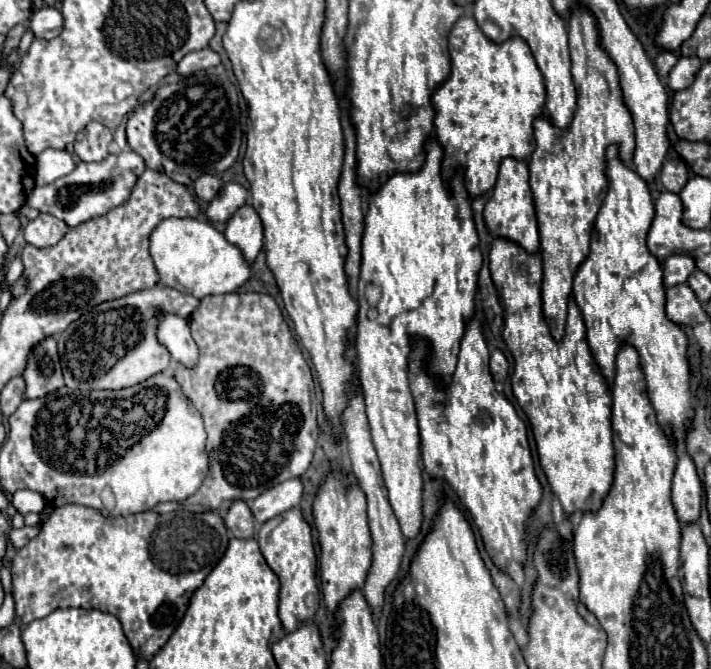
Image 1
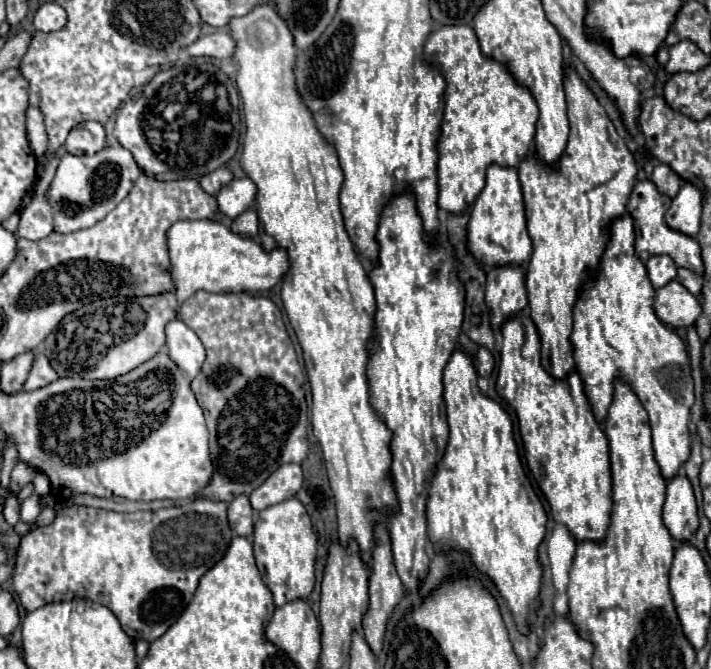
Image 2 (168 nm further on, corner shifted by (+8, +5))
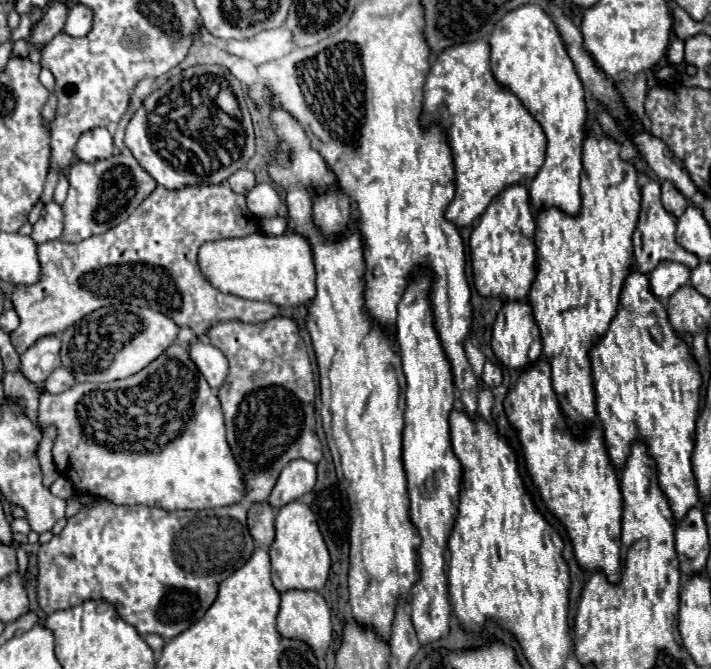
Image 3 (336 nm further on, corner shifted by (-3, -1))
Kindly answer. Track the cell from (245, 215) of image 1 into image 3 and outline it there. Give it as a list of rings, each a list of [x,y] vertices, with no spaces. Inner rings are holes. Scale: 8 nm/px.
[[[275,216],[275,218],[263,218],[259,222],[259,230],[267,236],[281,236],[287,230],[287,220],[285,216]]]

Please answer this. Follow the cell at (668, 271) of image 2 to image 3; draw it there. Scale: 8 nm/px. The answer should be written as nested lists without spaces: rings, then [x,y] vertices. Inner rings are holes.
[[[661,262],[651,274],[649,274],[649,284],[651,284],[651,292],[659,298],[659,300],[667,300],[677,288],[685,286],[689,282],[691,270],[683,264],[677,262]]]

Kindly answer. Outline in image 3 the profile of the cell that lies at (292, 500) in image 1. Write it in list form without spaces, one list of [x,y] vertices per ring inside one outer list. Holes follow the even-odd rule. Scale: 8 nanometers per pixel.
[[[293,460],[291,464],[287,464],[287,468],[283,468],[267,502],[273,508],[281,508],[311,492],[313,486],[315,486],[315,464],[307,460]]]

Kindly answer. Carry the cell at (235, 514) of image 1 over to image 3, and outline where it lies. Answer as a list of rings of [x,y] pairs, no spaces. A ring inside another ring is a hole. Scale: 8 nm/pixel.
[[[257,502],[251,504],[249,514],[247,514],[247,528],[253,536],[253,540],[261,546],[269,546],[275,538],[275,512],[267,502]]]

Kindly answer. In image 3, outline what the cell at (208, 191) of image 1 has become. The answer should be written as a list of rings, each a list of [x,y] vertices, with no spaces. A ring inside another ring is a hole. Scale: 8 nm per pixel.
[[[239,170],[227,180],[227,184],[231,186],[233,192],[245,194],[245,192],[249,192],[255,186],[255,174],[249,172],[249,170]]]

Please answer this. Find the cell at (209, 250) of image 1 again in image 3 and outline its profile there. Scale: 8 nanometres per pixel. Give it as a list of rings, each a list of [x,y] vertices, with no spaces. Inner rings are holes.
[[[285,232],[281,236],[249,234],[243,238],[221,238],[199,248],[199,268],[205,280],[219,292],[247,300],[273,302],[277,306],[309,304],[315,296],[315,266],[309,242]]]

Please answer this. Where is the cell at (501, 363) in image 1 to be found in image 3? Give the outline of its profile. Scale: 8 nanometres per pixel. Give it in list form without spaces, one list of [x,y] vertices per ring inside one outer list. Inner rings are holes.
[[[487,360],[481,378],[483,378],[483,382],[485,382],[489,388],[495,388],[495,386],[499,386],[501,380],[503,380],[503,376],[501,376],[501,368],[499,368],[497,364],[493,364],[491,360]]]

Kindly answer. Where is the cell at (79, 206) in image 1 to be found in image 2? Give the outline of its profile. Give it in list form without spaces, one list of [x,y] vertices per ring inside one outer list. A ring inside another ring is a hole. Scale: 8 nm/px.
[[[108,146],[88,156],[64,154],[56,168],[56,176],[50,184],[50,206],[54,210],[54,232],[68,234],[74,230],[90,228],[104,220],[132,190],[140,168],[132,154],[122,146]]]

